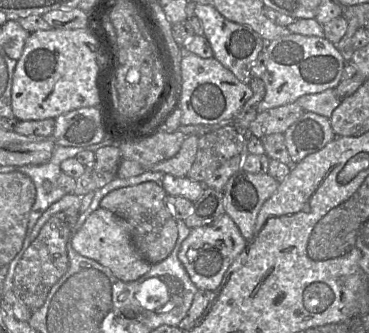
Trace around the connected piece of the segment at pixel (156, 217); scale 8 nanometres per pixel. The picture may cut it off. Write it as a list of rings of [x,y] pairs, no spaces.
[[[147,181],[115,189],[100,201],[100,207],[110,210],[129,223],[131,237],[138,253],[150,264],[167,258],[178,239],[177,220],[170,213],[167,195],[161,183]]]

